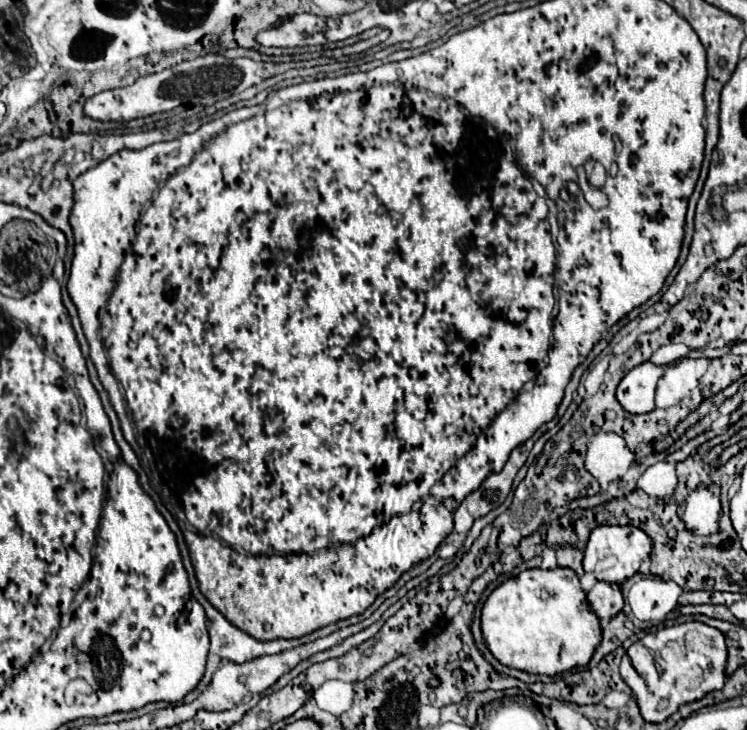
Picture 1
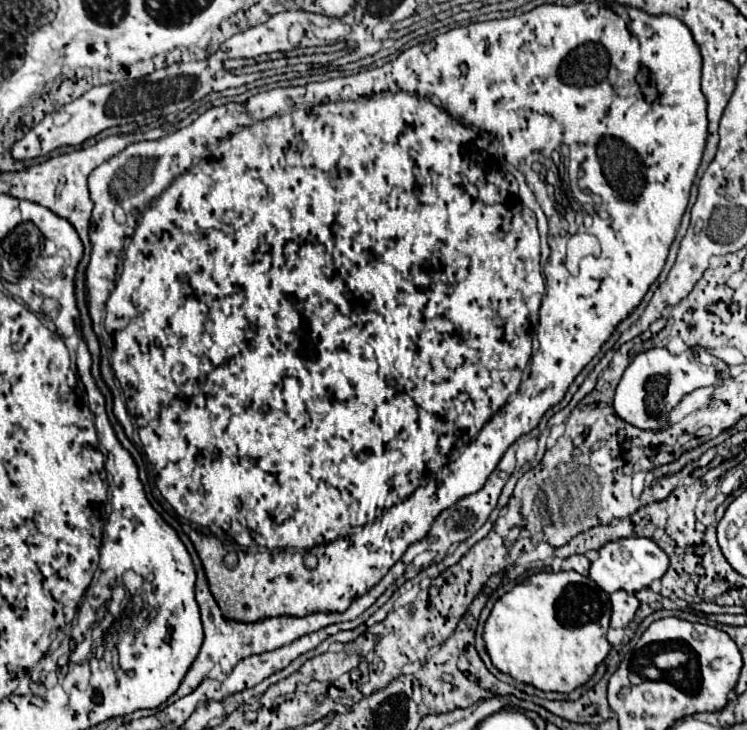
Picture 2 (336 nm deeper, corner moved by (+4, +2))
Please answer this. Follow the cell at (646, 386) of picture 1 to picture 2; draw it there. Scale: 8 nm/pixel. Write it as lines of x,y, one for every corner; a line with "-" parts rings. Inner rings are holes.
664,347
648,349
628,365
624,371
614,397
614,411
616,415
638,427
638,429
650,429
660,431
666,427
668,413
682,401
684,395
692,393
698,387
708,387
712,381
708,381
708,359
702,357
702,347
684,351
680,355
672,355

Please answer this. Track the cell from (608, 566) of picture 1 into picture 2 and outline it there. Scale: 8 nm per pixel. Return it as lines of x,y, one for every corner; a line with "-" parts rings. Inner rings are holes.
646,537
620,539
614,543
606,543
600,549
600,557
592,561
592,567
590,567
590,579
606,593
614,593
620,589
638,593
640,589
646,589
652,581
662,579
662,575
668,569
668,563
670,563
668,555
652,539
646,539

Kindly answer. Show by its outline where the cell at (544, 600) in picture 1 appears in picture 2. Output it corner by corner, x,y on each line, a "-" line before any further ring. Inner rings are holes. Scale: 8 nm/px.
544,571
536,573
524,583
512,587
502,595
486,621
484,643
494,667
520,683
534,685
540,691
572,693
576,687
582,687
596,673
596,667
608,657
612,645
606,639
610,629
612,605
606,591
602,591
590,577
584,577
576,571

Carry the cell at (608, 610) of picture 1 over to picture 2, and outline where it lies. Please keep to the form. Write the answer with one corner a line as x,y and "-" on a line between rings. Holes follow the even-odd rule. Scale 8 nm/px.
628,591
612,593
610,601
612,601
612,621
610,621
610,627
624,629
634,619
640,601
636,599
634,593
628,593

